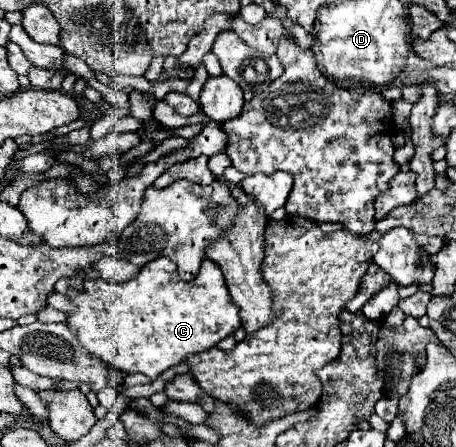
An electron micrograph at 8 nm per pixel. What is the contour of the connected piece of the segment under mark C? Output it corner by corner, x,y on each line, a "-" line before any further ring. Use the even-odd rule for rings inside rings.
157,258
145,264
141,272
127,282
85,280
85,290
85,294
67,294
79,306
75,314
69,314
67,324
77,330
81,344
85,344
89,352
127,374
141,372
155,380
161,372
177,366
187,356
213,348
219,340
227,338
237,330
237,326
241,326
239,308
231,302
231,296
223,286
223,276
211,260
205,260
205,264
201,266
201,276
197,276
193,284
179,280
175,262
171,262
169,258

